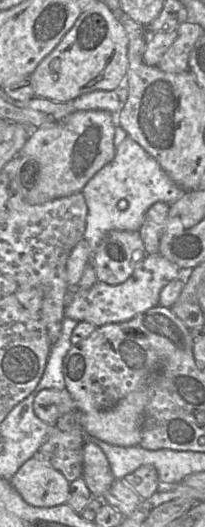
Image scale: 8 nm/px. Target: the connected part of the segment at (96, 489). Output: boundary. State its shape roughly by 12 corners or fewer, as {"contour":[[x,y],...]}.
{"contour":[[84,444],[82,478],[100,500],[115,481],[97,444]]}

